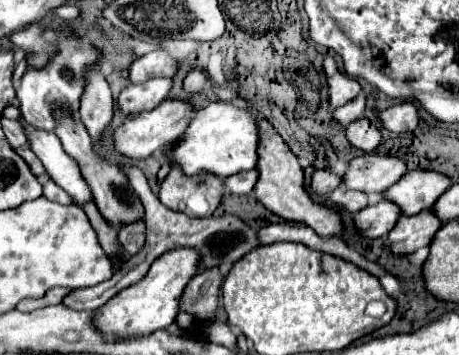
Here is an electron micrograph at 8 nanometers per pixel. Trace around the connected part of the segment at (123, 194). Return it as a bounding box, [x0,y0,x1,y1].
[56,121,144,225]

